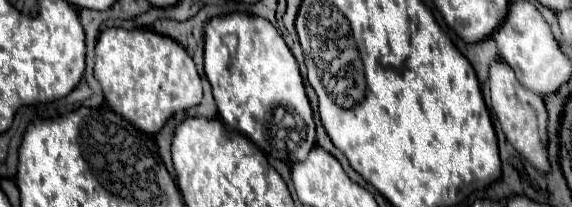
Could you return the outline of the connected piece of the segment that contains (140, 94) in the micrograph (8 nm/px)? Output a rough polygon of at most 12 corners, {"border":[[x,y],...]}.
{"border":[[104,29],[94,75],[112,111],[158,133],[200,103],[186,49]]}

